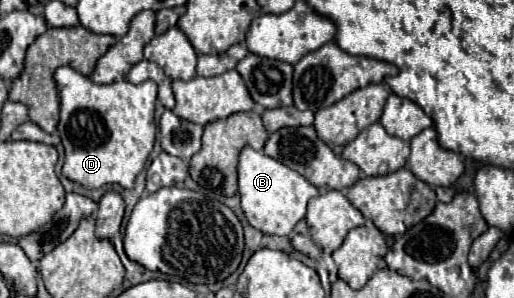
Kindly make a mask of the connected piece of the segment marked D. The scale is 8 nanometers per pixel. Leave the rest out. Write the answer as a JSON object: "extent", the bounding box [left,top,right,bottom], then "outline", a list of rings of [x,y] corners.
{"extent":[56,66,156,188],"outline":[[[70,66],[56,70],[60,92],[58,134],[64,146],[62,174],[84,188],[118,184],[132,188],[156,140],[156,82],[130,84],[126,80],[96,84]]]}

